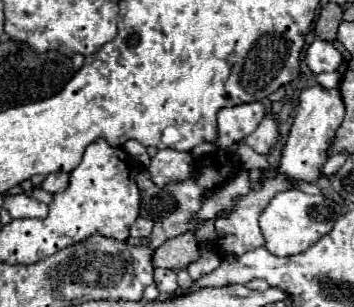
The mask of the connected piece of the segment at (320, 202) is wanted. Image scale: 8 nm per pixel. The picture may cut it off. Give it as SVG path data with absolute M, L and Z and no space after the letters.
M296 188L278 192L264 212L260 214L260 232L264 236L264 248L274 256L300 254L328 234L338 218L338 206L326 196L310 196Z

